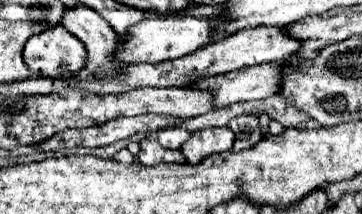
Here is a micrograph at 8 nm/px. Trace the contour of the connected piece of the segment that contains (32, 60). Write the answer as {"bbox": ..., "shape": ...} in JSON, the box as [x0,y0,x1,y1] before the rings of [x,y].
{"bbox":[24,25,84,79],"shape":[[[62,25],[30,37],[24,47],[24,63],[32,77],[70,79],[84,69],[84,45],[72,37]]]}

